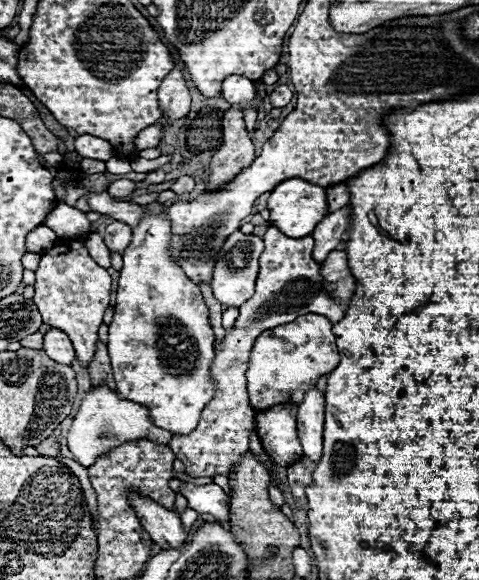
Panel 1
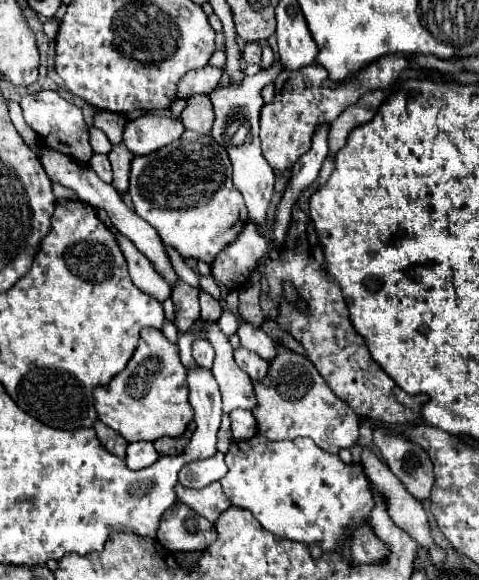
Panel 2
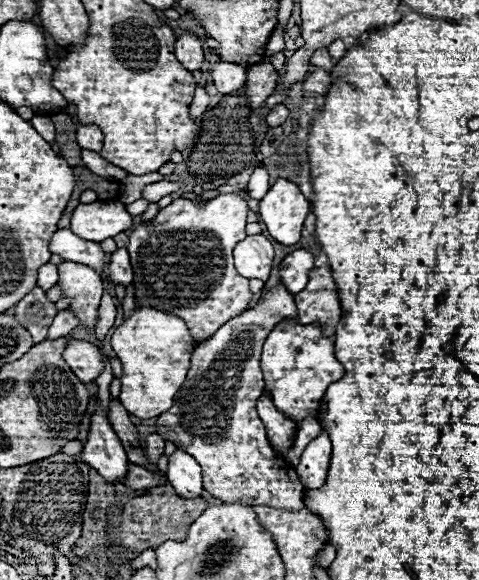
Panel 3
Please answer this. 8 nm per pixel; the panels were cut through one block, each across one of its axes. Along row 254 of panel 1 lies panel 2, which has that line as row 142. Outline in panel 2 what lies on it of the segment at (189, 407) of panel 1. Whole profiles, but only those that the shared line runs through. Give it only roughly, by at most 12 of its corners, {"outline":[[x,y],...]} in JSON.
{"outline":[[144,114],[126,122],[124,144],[144,156],[178,140],[178,118]]}

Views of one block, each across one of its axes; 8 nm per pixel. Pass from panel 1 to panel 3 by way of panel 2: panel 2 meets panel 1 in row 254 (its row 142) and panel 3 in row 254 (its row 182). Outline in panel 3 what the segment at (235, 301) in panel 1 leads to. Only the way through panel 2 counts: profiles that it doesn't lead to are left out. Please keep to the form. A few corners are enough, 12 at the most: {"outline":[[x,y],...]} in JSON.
{"outline":[[262,234],[234,248],[244,278],[270,278],[274,248]]}

